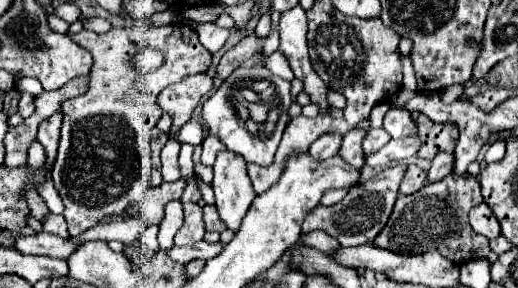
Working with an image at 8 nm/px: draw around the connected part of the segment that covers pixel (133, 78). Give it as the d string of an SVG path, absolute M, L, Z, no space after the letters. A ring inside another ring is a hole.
M172 22L168 26L114 26L106 34L94 34L82 30L82 48L86 48L94 56L94 68L88 78L88 90L76 98L68 98L62 102L62 134L60 134L60 146L58 146L58 158L54 162L54 188L64 200L64 218L68 222L70 236L80 236L88 228L100 224L106 216L122 216L128 214L132 218L142 218L144 224L158 224L164 214L164 204L180 198L184 190L184 178L178 182L162 182L160 186L148 186L146 192L132 198L130 184L128 184L128 154L148 154L144 150L150 150L150 130L156 126L156 122L162 116L162 108L156 102L156 96L160 90L164 90L170 84L180 82L188 74L202 74L210 70L212 54L198 42L198 34L192 26L184 22ZM144 46L156 48L164 52L164 64L150 72L134 72L128 58L132 58L138 50Z

